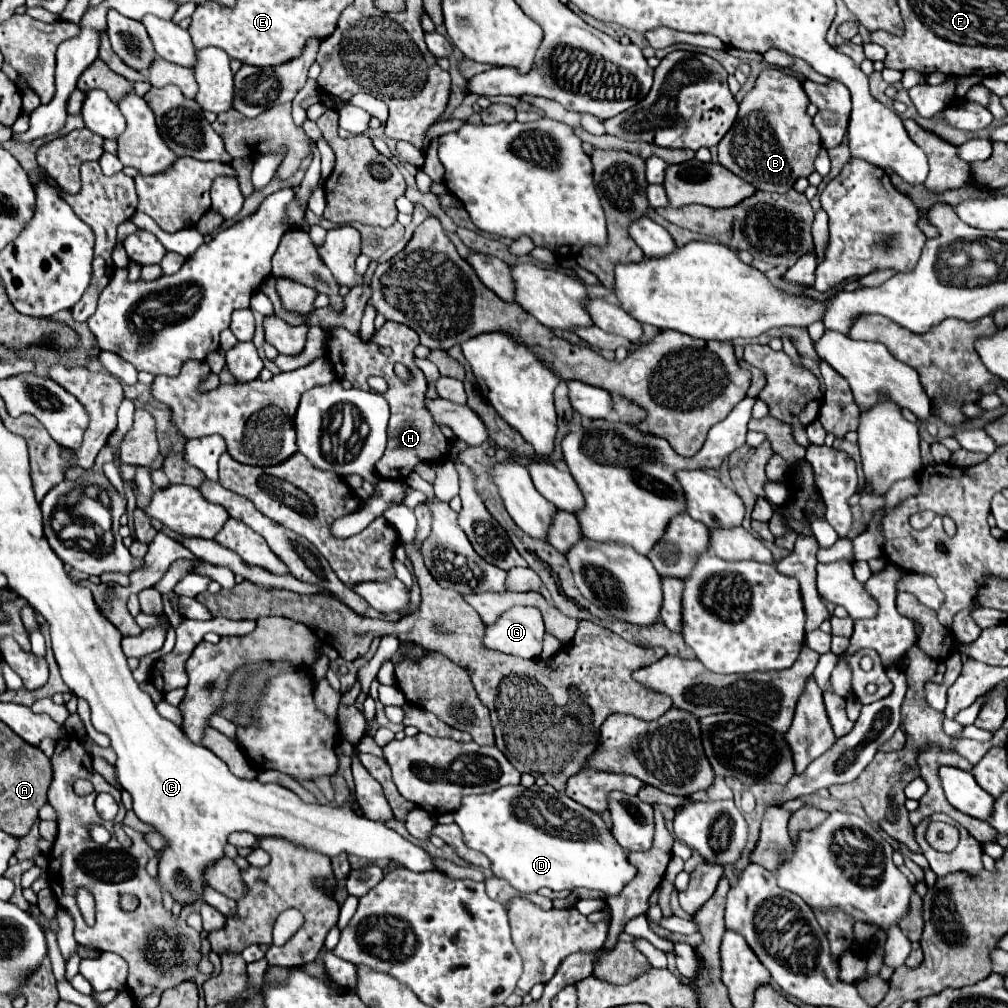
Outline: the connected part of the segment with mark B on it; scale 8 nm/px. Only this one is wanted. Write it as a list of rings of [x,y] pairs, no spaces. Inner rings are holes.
[[[764,69],[750,93],[740,101],[740,111],[734,127],[730,127],[730,131],[722,137],[722,143],[718,143],[718,163],[760,191],[786,193],[796,179],[808,177],[814,171],[814,159],[822,147],[820,135],[812,125],[812,117],[806,113],[808,105],[810,101],[796,77],[786,75],[780,69]]]

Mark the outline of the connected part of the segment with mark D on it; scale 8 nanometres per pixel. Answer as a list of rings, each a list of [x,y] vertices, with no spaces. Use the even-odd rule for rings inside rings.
[[[508,785],[500,787],[494,793],[468,795],[466,799],[462,799],[462,807],[452,815],[454,823],[462,831],[466,847],[484,853],[492,863],[492,873],[506,879],[520,893],[534,893],[540,887],[548,887],[554,891],[572,891],[574,887],[584,887],[598,889],[606,895],[616,895],[636,875],[634,867],[628,863],[628,853],[616,843],[600,815],[578,805],[566,793],[554,791],[554,787],[550,785],[544,785],[540,789],[538,785],[530,789],[522,785]]]

